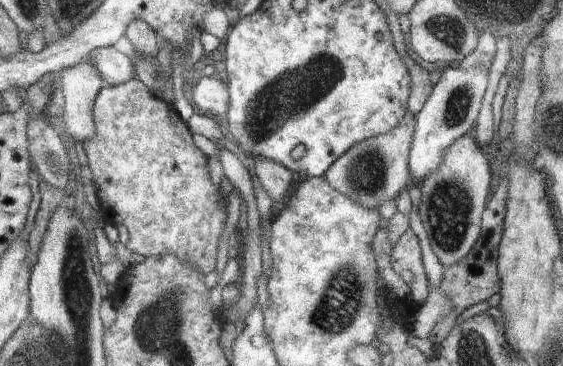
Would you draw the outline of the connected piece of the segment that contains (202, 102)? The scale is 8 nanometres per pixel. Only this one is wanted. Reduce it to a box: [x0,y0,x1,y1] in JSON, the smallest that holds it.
[194,77,230,119]

